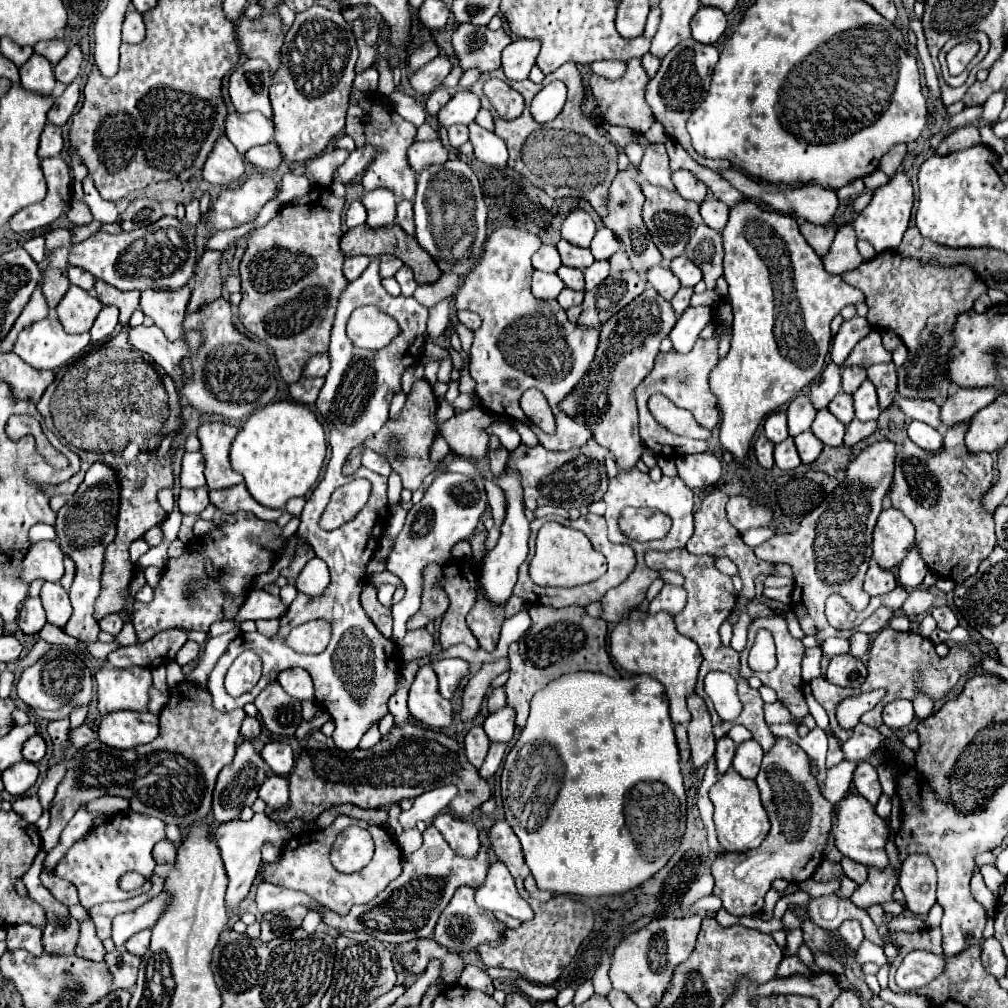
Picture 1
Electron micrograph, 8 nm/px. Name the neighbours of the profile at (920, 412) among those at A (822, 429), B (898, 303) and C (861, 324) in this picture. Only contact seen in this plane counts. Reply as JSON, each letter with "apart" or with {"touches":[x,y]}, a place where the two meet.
{"A":"apart","B":{"touches":[915,397]},"C":"apart"}

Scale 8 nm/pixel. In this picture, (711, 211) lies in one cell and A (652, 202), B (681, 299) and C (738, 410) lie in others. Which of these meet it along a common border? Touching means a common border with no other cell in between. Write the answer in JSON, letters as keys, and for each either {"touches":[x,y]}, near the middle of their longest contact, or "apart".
{"A":{"touches":[700,214]},"B":"apart","C":{"touches":[727,219]}}

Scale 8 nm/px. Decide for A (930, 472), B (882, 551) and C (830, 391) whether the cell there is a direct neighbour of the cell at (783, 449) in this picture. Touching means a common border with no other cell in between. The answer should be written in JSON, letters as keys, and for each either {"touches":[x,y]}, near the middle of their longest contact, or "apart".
{"A":"apart","B":"apart","C":"apart"}

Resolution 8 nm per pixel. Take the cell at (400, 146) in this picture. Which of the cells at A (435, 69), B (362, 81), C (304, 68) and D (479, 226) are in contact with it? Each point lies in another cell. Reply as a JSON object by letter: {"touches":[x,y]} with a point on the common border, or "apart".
{"A":"apart","B":{"touches":[364,92]},"C":{"touches":[346,113]},"D":{"touches":[416,187]}}

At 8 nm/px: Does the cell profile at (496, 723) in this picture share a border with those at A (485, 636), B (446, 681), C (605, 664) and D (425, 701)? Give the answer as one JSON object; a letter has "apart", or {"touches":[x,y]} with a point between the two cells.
{"A":"apart","B":"apart","C":{"touches":[513,713]},"D":"apart"}

